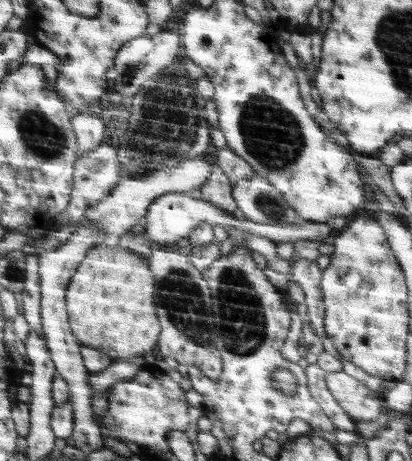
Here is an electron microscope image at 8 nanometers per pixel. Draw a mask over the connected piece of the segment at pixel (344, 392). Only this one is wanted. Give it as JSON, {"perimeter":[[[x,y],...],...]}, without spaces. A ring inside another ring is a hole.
{"perimeter":[[[344,371],[328,373],[325,381],[336,402],[354,419],[376,420],[380,416],[382,400],[353,375]]]}

